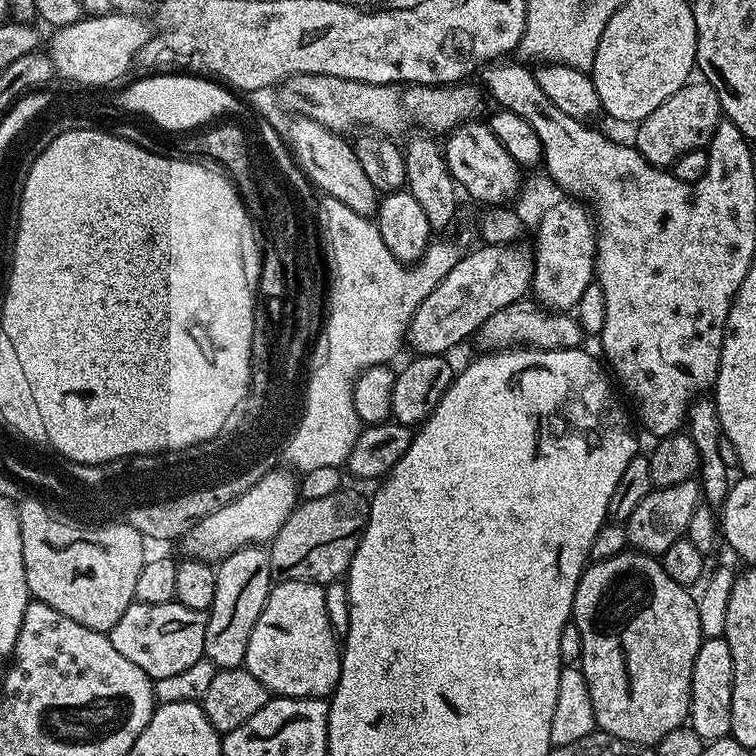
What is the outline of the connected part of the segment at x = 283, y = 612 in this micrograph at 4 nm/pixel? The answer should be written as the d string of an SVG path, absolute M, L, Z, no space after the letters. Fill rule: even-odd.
M310 582L273 583L266 606L250 630L243 667L276 696L328 698L340 681L341 655L341 645L326 614L324 588Z

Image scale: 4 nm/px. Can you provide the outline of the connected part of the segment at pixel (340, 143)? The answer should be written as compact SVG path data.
M299 114L293 115L288 124L286 143L290 156L296 159L295 167L306 177L307 183L317 188L324 196L333 196L338 202L350 206L359 216L375 217L378 207L378 193L375 186L366 178L358 154L351 143L344 141L339 132L331 132L316 120Z

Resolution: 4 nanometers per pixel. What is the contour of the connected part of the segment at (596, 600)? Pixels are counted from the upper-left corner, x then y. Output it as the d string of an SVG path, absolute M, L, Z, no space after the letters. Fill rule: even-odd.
M625 550L614 558L589 563L580 576L572 603L572 620L582 634L578 667L588 684L596 728L609 732L626 744L659 744L670 730L685 727L692 701L694 658L704 631L696 605L697 597L670 574L655 555Z

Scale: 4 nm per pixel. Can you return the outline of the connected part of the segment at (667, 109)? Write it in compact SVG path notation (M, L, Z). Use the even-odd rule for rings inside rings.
M707 82L699 83L683 84L674 90L674 94L670 94L670 98L666 98L666 102L662 102L662 106L658 106L658 110L654 110L654 114L635 125L636 151L641 152L657 168L667 169L688 152L707 149L708 143L714 138L714 130L722 119L720 99Z

